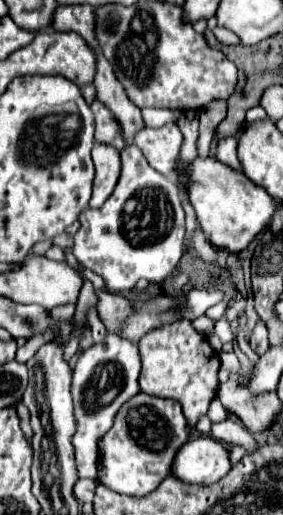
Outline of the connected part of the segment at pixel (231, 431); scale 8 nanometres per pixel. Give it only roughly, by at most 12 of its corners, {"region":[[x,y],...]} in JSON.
{"region":[[233,419],[213,423],[213,439],[257,449],[253,435]]}

